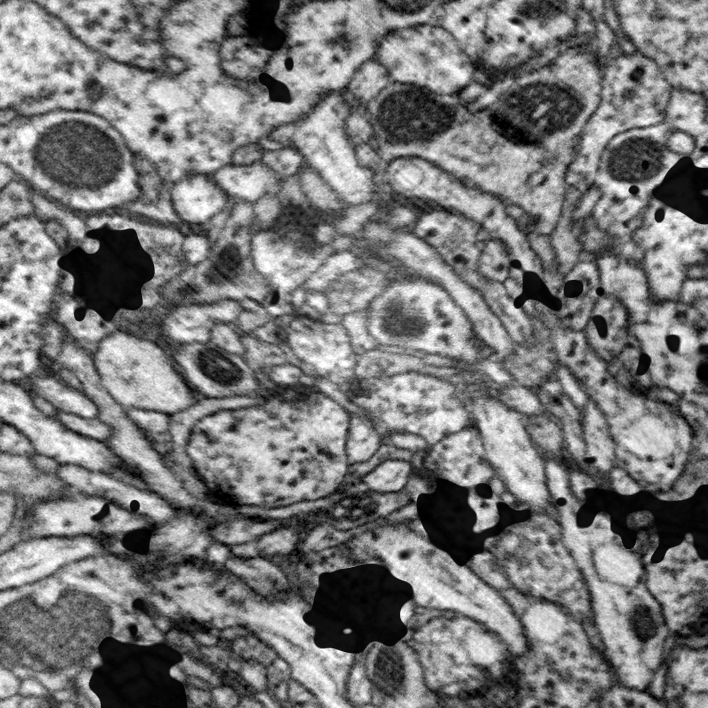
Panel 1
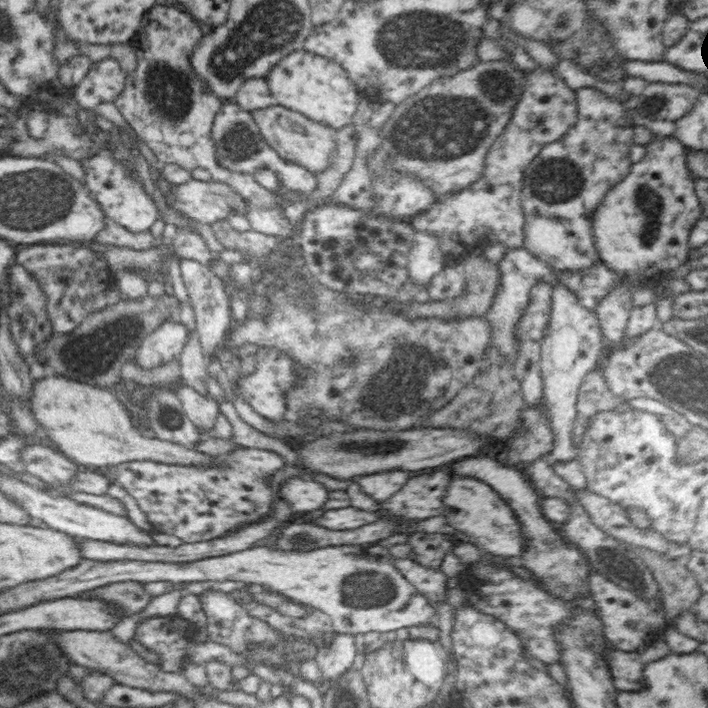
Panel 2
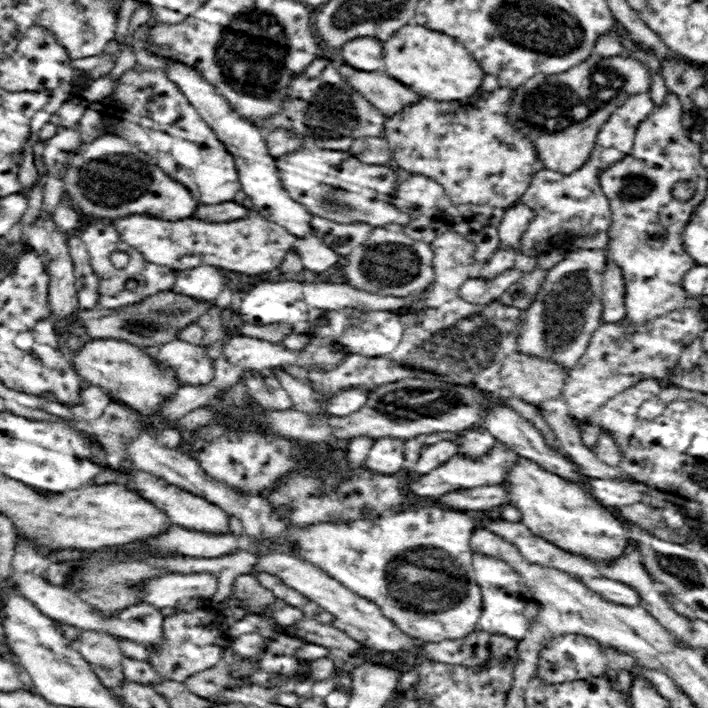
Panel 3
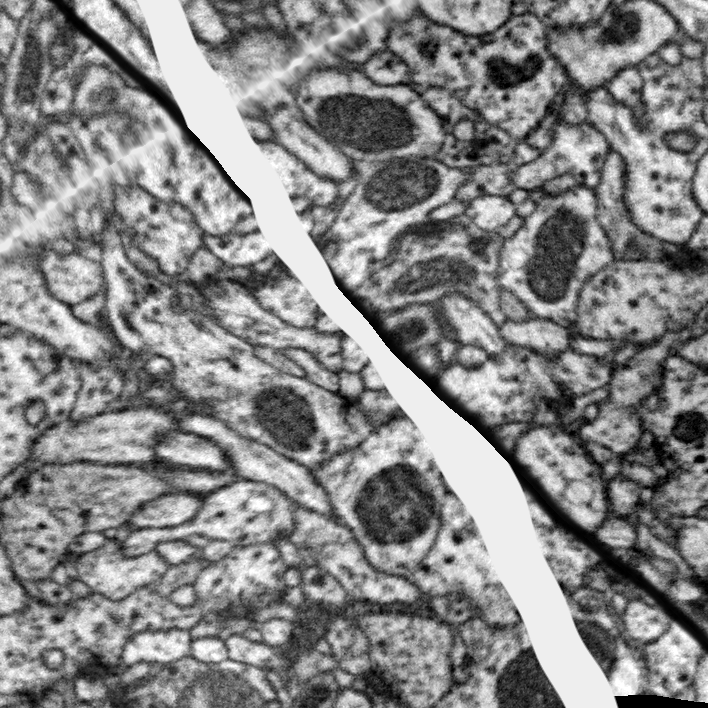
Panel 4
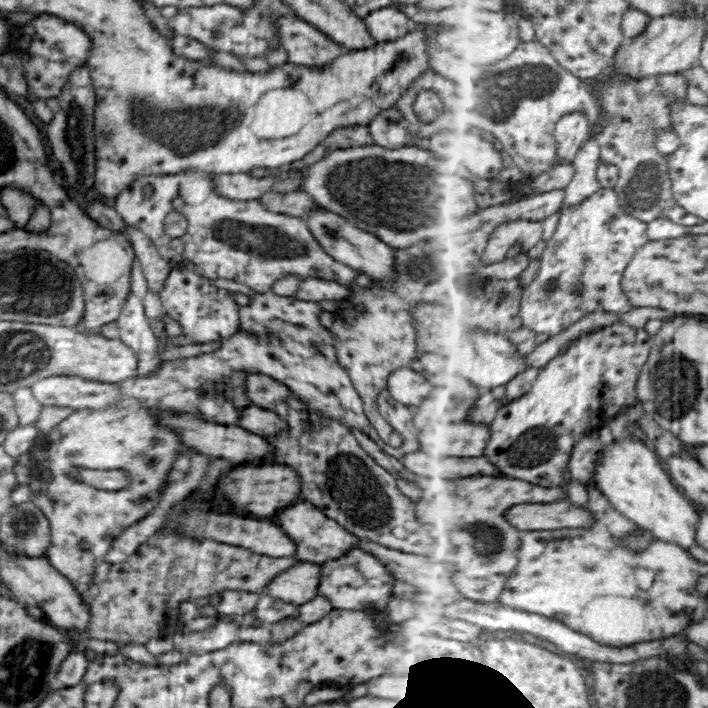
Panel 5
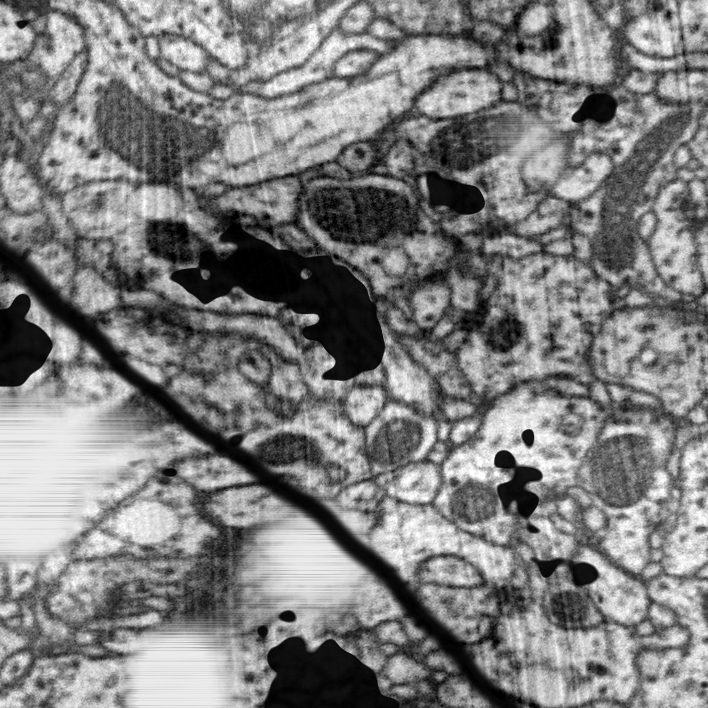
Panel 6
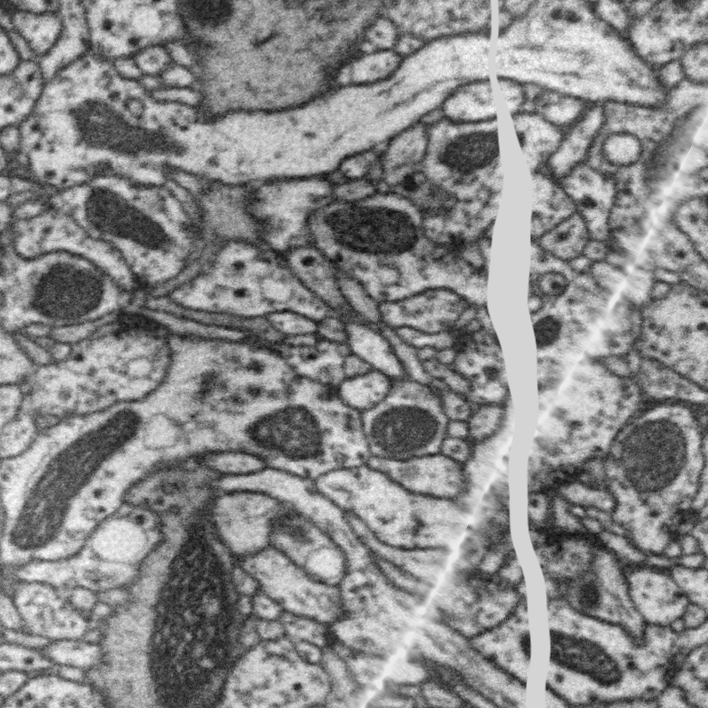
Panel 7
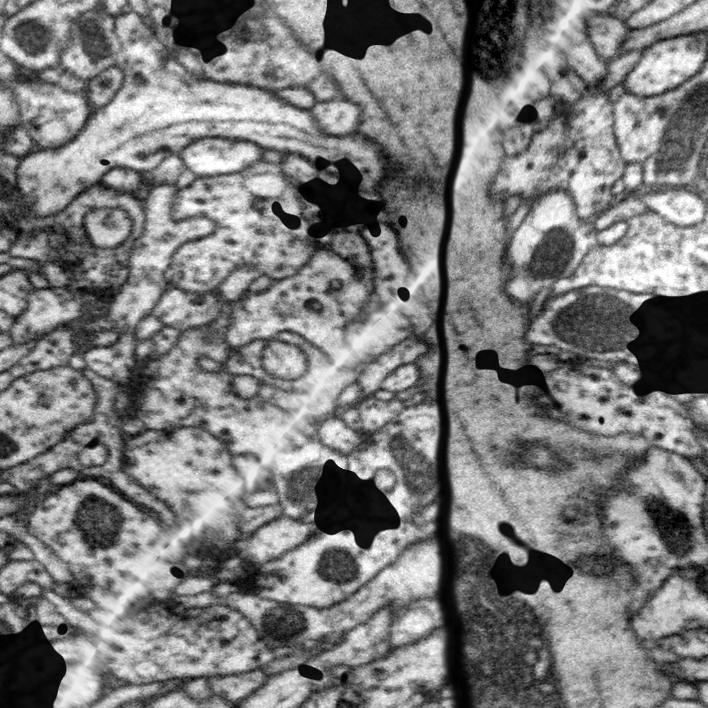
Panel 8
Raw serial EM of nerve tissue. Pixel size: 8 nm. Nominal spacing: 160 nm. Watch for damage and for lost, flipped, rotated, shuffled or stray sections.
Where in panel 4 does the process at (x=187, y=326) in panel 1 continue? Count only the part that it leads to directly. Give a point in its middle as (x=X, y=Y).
(x=257, y=247)

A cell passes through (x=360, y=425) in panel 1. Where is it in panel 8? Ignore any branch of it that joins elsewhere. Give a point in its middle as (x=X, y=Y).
(x=269, y=542)

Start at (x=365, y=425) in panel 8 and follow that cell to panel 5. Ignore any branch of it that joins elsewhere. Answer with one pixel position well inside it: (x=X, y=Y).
(x=378, y=332)

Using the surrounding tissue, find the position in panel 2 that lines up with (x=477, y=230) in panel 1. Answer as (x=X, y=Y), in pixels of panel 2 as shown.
(x=389, y=238)

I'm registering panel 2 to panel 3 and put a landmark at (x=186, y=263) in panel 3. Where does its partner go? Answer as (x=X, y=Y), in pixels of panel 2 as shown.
(x=112, y=286)

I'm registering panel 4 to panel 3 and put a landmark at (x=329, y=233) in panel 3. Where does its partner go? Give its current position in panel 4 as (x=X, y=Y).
(x=342, y=150)

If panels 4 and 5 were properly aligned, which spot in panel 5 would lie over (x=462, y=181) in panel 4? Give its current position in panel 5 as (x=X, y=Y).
(x=487, y=222)

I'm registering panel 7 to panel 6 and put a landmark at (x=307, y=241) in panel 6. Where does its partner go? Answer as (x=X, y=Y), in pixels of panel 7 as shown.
(x=295, y=250)

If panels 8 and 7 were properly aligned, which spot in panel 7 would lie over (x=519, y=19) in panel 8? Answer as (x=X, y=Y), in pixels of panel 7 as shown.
(x=161, y=8)

